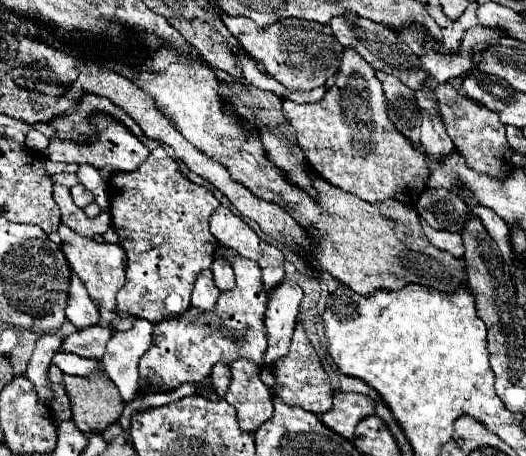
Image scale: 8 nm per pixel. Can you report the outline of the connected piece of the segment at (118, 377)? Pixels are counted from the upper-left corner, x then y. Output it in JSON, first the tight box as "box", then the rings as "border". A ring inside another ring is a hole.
{"box":[101,319,153,401],"border":[[[135,319],[133,329],[125,333],[113,333],[107,343],[107,351],[101,357],[101,365],[107,377],[121,391],[123,401],[133,401],[139,389],[137,363],[153,343],[153,323],[147,319]]]}

